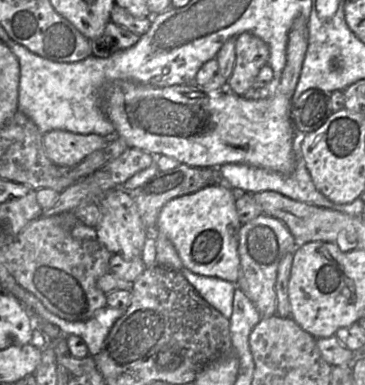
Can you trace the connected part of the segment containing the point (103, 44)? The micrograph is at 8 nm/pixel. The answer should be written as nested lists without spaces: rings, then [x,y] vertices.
[[[110,20],[102,34],[91,40],[92,55],[98,58],[108,58],[119,51],[134,46],[139,39],[139,35]]]

